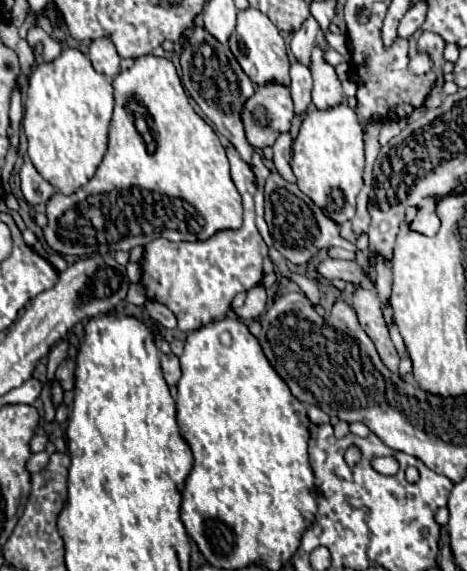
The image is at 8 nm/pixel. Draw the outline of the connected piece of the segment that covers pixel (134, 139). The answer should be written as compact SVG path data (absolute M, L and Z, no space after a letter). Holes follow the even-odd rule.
M143 55L135 59L131 69L125 69L113 79L115 111L109 125L107 153L97 167L89 183L73 195L55 193L47 203L47 227L43 229L43 241L59 255L89 257L89 253L115 253L119 249L129 251L135 245L147 245L151 239L165 237L169 241L205 241L219 231L239 229L243 223L241 195L231 179L229 161L215 131L193 111L187 101L181 79L173 63L165 57ZM135 101L147 109L153 117L151 135L155 139L155 153L147 153L147 145L141 133L135 129L135 119L127 105Z

